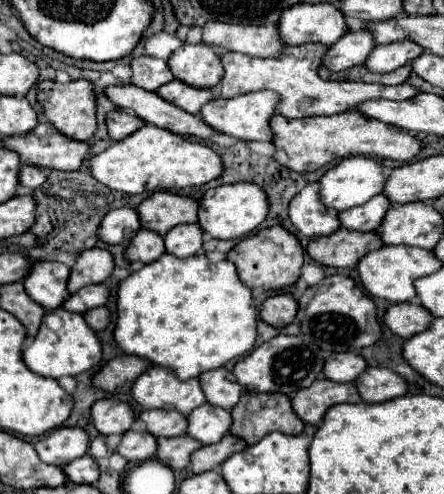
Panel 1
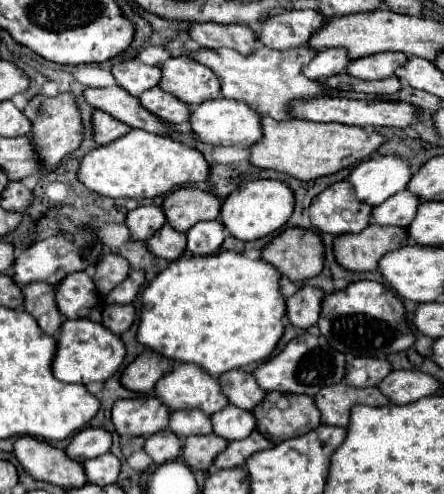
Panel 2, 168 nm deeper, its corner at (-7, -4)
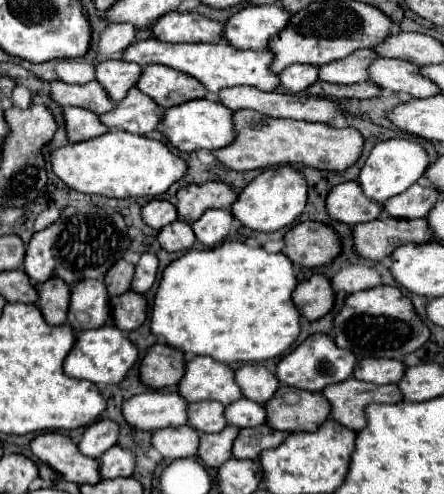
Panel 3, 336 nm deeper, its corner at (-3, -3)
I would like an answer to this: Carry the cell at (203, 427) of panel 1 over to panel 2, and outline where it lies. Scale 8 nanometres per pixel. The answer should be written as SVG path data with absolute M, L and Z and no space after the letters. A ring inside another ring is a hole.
M226 405L222 411L212 415L212 429L214 435L224 437L226 441L236 441L236 439L244 439L252 433L256 421L252 411L244 411L238 409L234 405Z

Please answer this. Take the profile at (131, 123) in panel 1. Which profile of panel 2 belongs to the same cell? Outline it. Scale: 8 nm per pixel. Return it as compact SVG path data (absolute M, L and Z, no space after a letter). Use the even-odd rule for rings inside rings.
M94 111L94 139L100 145L108 145L110 141L116 141L128 133L128 125L122 121L116 121L112 115L104 111Z

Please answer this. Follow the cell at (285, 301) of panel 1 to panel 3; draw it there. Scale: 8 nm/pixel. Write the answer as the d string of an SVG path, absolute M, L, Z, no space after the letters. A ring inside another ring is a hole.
M312 274L294 290L294 304L308 320L324 318L332 310L334 300L336 292L330 284L330 278L324 274Z

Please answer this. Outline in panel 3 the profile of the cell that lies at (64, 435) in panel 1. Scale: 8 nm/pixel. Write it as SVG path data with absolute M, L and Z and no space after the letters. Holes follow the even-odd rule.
M98 420L90 424L78 442L78 448L82 454L90 458L100 458L108 448L112 448L118 442L120 426L114 420Z

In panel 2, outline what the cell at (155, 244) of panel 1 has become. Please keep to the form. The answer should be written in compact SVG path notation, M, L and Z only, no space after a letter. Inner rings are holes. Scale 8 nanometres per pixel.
M164 225L160 231L154 233L152 239L146 241L146 245L152 255L164 257L168 261L176 261L186 249L186 235L174 231L170 225Z

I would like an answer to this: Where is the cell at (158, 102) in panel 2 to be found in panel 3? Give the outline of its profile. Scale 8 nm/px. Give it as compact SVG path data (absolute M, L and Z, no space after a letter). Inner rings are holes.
M130 88L126 98L104 116L98 116L100 122L108 128L122 128L132 134L148 134L158 128L162 108L152 104L152 98L144 96L140 90Z

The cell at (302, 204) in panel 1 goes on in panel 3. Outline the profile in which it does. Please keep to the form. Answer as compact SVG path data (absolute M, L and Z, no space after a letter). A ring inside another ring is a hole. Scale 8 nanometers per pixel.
M356 180L332 188L326 198L326 210L334 220L350 226L376 220L384 214L384 206L376 204L376 200L368 200Z

